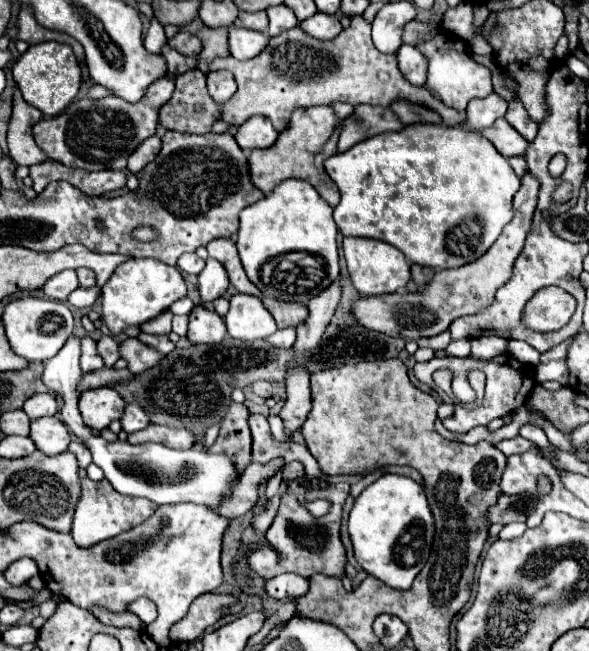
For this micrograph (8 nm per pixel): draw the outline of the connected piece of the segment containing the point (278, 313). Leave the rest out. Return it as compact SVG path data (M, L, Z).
M260 294L260 300L268 308L268 312L274 316L278 328L298 326L308 318L308 308L300 302L286 302L286 300L270 298L266 294Z

